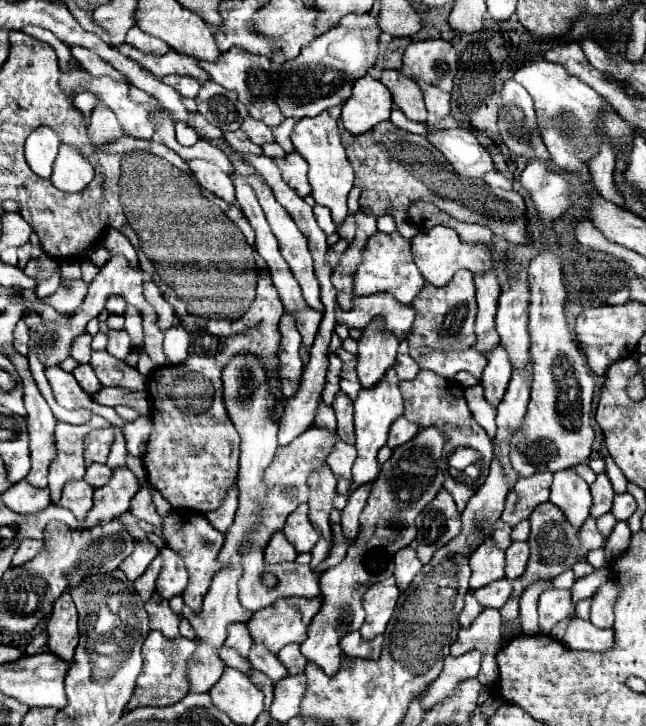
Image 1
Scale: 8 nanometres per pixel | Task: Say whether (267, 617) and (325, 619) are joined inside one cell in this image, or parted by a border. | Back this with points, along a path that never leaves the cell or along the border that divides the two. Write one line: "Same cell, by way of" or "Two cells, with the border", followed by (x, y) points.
Two cells, with the border (300, 645), (307, 638), (307, 631), (312, 618), (317, 614), (317, 611), (320, 611), (321, 595)

